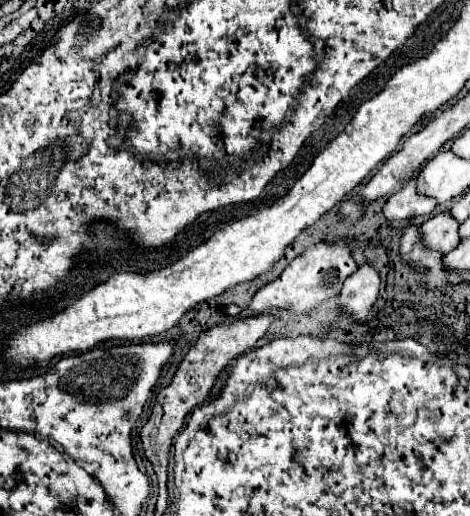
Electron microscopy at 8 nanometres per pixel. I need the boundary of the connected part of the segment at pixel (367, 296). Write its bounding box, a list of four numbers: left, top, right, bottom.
[339,265,379,321]

